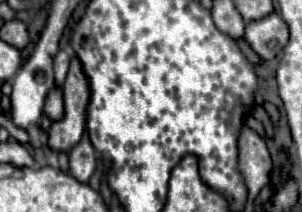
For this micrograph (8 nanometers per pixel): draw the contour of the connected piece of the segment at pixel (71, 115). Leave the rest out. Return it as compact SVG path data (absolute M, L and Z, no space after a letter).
M78 57L72 59L68 77L62 85L64 91L64 119L50 125L48 145L54 151L66 151L76 145L86 127L86 109L90 103L90 83L82 73Z

